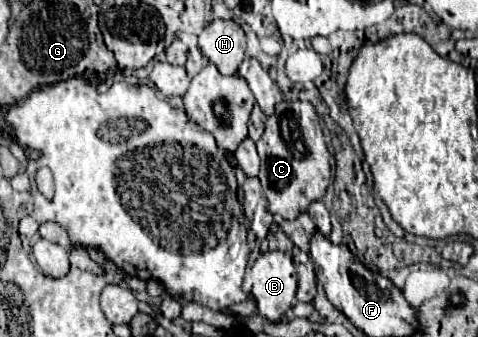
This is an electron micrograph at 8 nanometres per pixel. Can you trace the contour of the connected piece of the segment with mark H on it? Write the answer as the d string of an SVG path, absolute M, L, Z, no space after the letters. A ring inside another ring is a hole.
M217 19L201 31L199 47L221 75L235 75L245 57L245 33L235 21Z

